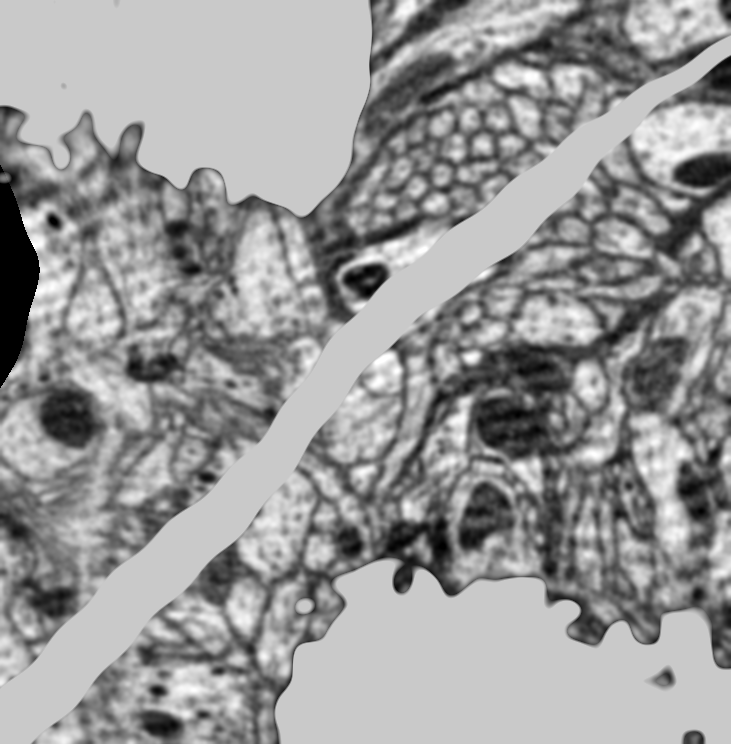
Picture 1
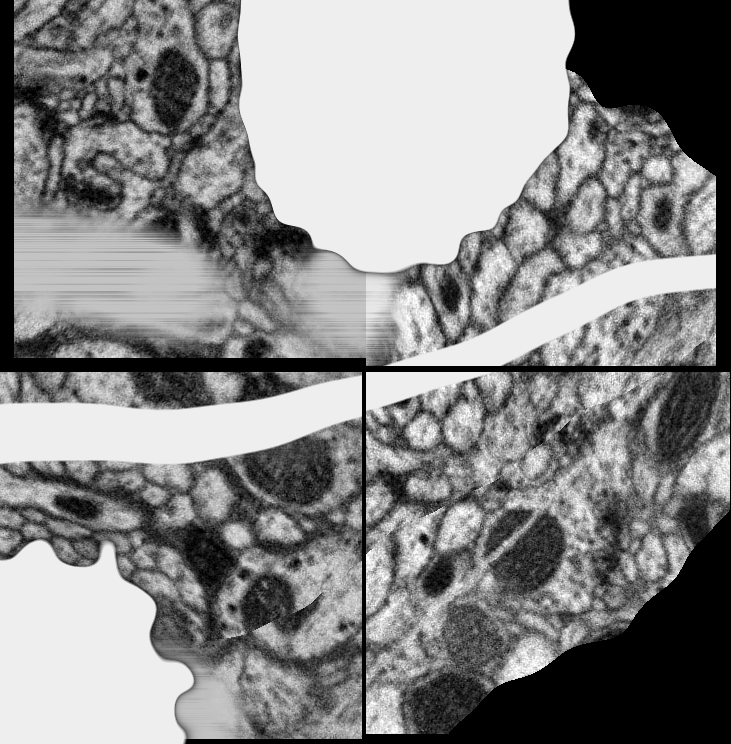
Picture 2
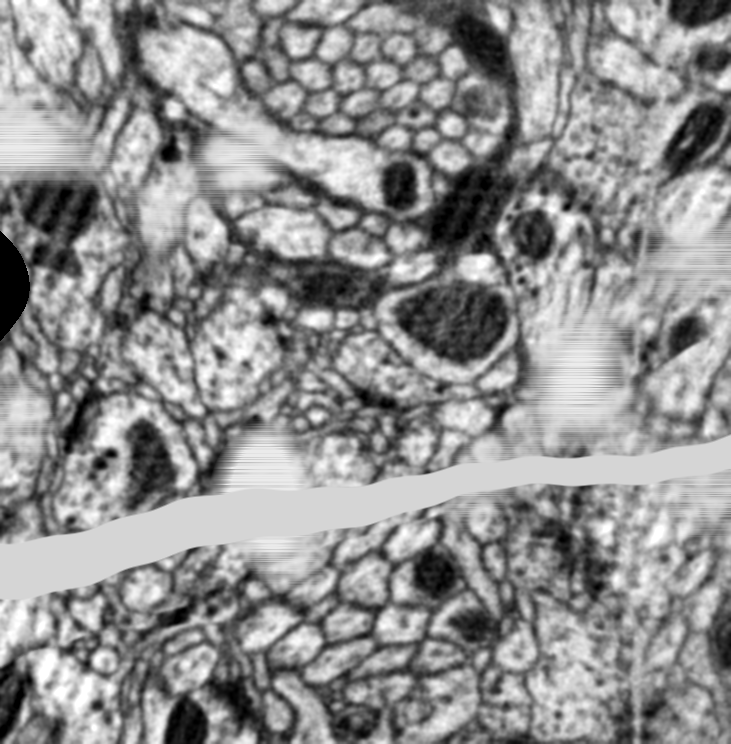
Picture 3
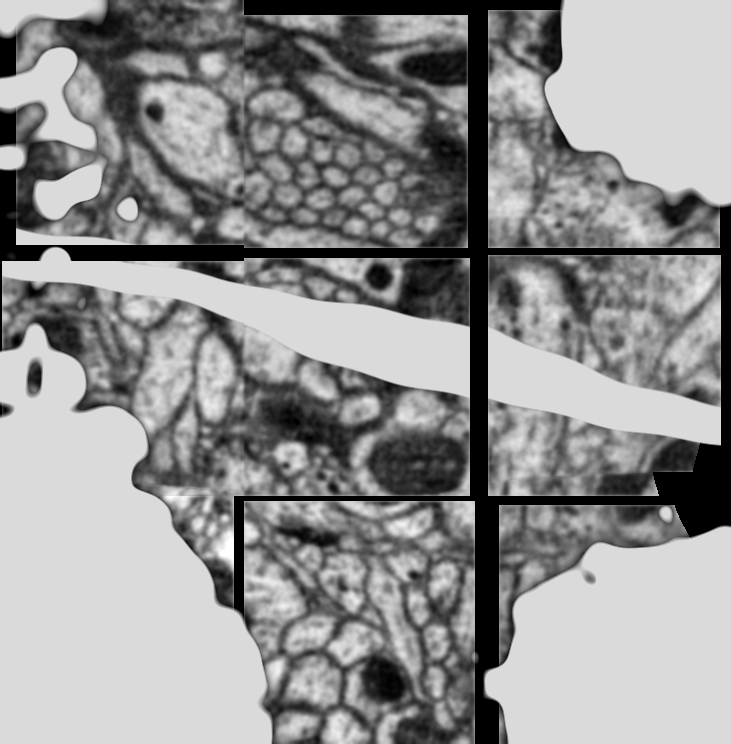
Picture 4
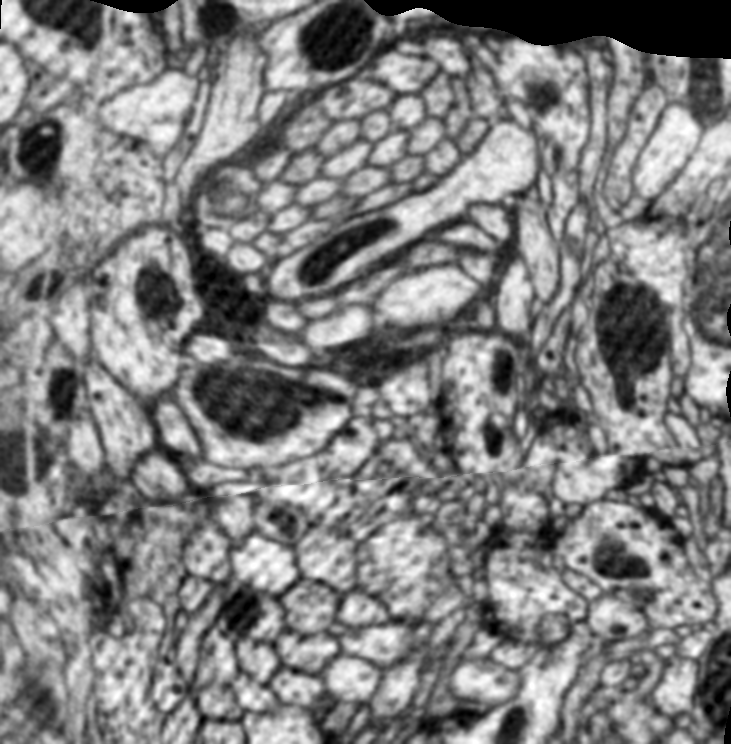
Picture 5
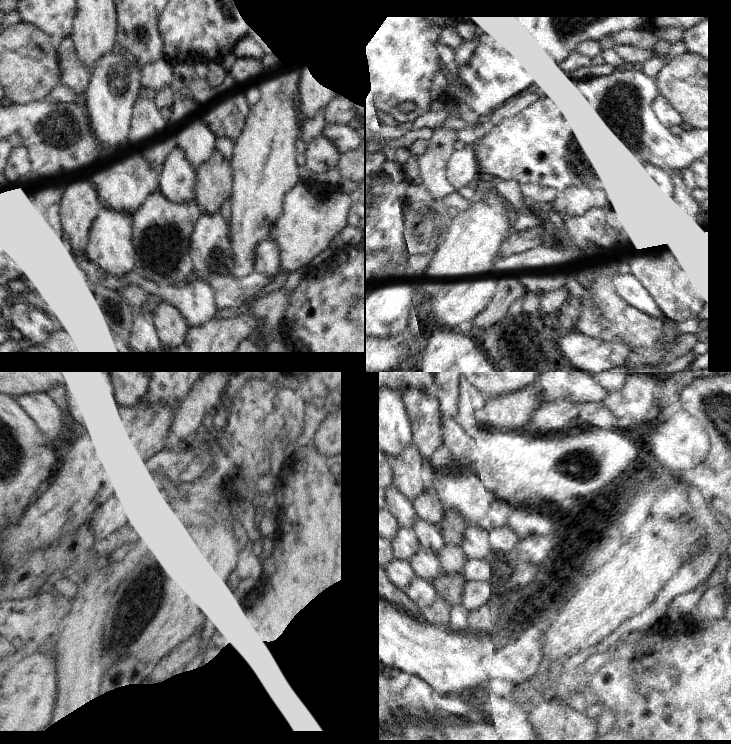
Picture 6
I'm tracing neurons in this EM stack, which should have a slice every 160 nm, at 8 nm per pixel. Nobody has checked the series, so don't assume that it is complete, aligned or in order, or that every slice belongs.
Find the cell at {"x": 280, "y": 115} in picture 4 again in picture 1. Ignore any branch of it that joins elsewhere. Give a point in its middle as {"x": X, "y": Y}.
{"x": 515, "y": 76}

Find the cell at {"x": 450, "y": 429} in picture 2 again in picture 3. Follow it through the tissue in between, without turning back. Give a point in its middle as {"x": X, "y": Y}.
{"x": 482, "y": 521}

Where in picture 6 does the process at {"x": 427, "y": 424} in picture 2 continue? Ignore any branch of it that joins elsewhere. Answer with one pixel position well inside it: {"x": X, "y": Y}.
{"x": 145, "y": 337}

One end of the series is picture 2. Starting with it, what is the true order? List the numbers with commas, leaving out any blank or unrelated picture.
2, 5, 3, 4, 6, 1

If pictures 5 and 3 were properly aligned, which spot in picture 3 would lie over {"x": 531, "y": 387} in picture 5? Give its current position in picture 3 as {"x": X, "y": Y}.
{"x": 182, "y": 285}

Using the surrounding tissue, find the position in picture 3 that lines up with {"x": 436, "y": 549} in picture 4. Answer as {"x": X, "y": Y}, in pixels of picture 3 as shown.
{"x": 506, "y": 411}

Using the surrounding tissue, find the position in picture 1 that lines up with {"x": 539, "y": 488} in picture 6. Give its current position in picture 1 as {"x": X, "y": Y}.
{"x": 377, "y": 244}

